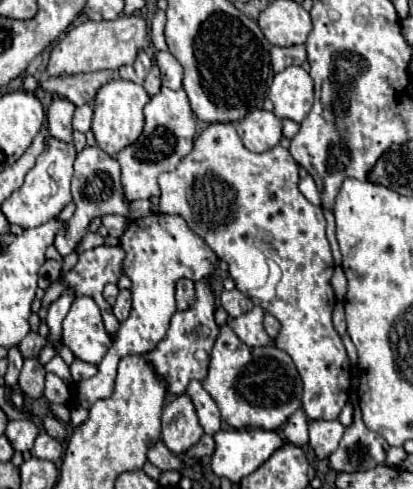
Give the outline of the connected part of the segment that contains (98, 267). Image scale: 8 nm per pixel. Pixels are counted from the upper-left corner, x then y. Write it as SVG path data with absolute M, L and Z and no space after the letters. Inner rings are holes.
M97 246L97 248L85 250L85 252L79 254L77 264L69 272L61 274L59 280L55 280L55 282L49 284L49 288L45 290L45 296L41 300L41 306L43 308L49 308L67 288L71 288L75 292L75 296L89 296L89 298L93 298L97 302L97 306L101 308L101 316L103 316L103 322L105 322L105 328L107 328L109 336L115 336L115 332L119 328L119 322L113 316L111 306L103 300L103 294L101 292L103 292L103 286L105 284L117 282L121 278L121 274L123 274L123 248L121 246Z

